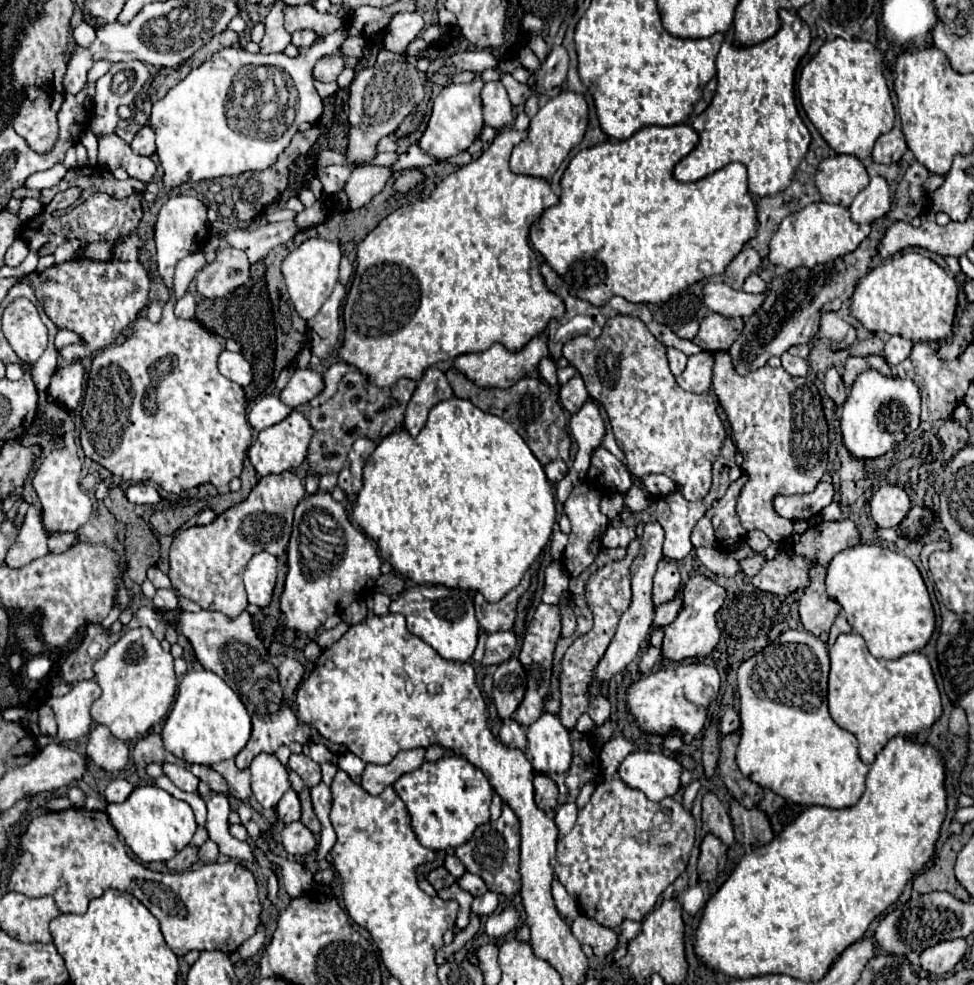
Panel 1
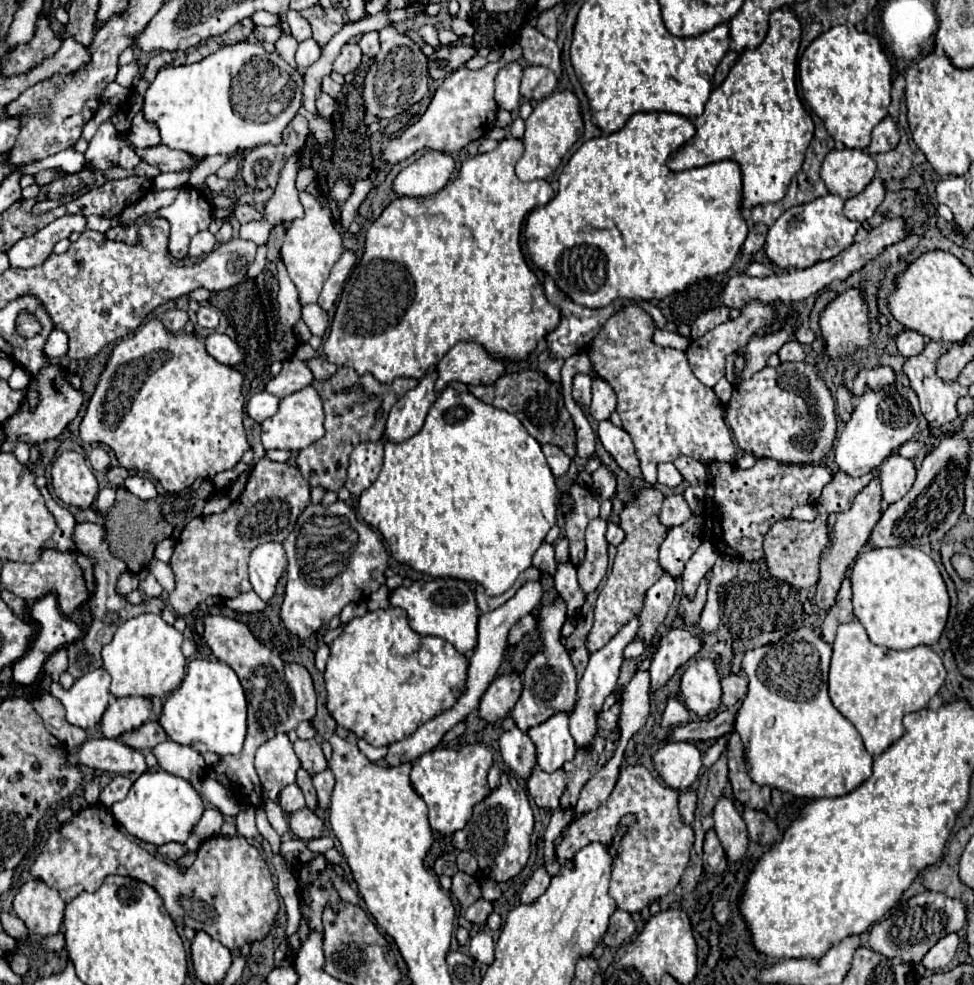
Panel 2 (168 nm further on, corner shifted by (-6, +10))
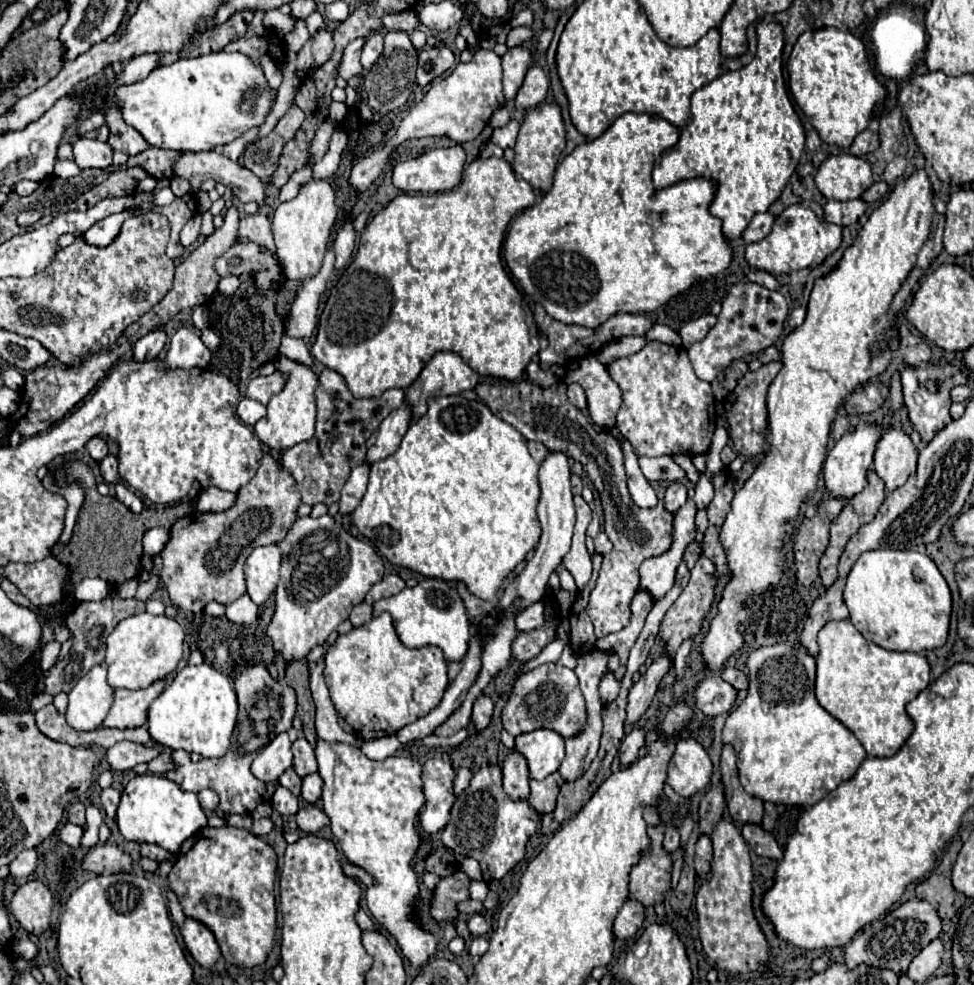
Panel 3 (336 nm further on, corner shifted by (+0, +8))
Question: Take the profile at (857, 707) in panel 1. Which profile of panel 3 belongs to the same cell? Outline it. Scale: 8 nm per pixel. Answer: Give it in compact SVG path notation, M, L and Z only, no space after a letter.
M828 621L818 633L820 653L816 655L816 699L818 703L844 723L856 739L862 743L872 757L892 757L910 737L914 723L906 713L906 705L930 685L930 665L924 655L900 653L878 647L876 643L862 637L862 633L852 625L852 621Z

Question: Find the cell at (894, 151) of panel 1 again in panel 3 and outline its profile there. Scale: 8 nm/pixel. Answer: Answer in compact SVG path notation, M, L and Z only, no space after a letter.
M862 131L854 139L854 143L850 147L850 153L856 155L856 157L864 157L866 153L872 153L874 149L878 149L878 135L870 133L870 131Z

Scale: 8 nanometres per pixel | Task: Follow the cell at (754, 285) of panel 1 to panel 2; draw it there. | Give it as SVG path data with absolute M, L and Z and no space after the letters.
M750 263L748 269L746 269L746 275L748 275L748 277L768 277L768 275L772 275L772 273L774 273L772 267L762 265L762 263Z

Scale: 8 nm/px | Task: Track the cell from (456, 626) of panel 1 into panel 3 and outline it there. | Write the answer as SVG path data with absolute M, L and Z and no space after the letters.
M424 579L416 587L406 587L398 595L380 599L372 605L372 615L378 617L380 613L388 611L394 621L394 629L402 645L410 649L420 649L426 645L436 645L444 651L446 661L462 661L468 651L470 641L470 619L466 613L466 607L456 593L454 587L450 587L442 579Z

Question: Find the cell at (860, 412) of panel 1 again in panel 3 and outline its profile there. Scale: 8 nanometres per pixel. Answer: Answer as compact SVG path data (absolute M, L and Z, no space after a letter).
M860 423L854 431L846 433L840 441L834 443L834 447L830 449L826 461L824 461L824 483L826 483L826 491L832 497L838 499L850 499L856 493L860 493L866 487L866 471L872 467L872 457L874 457L874 445L878 441L878 437L882 435L882 427L880 425L866 425Z

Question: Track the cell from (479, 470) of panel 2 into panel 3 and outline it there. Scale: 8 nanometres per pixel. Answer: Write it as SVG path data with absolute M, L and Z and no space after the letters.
M450 395L450 397L434 397L428 401L428 411L424 417L420 417L416 423L412 423L402 437L400 447L386 457L380 463L374 463L370 467L370 483L368 491L362 499L362 503L354 509L352 521L356 529L378 549L382 557L386 557L392 565L400 565L406 569L412 569L424 577L438 577L444 581L462 581L468 591L480 599L494 599L498 589L502 587L504 579L514 571L514 567L524 561L526 553L532 551L540 537L540 525L536 517L536 505L540 497L540 485L538 485L538 463L530 457L526 449L526 439L520 431L516 431L512 425L506 425L500 417L496 417L484 403L480 401L468 401L462 395Z

